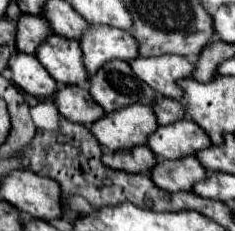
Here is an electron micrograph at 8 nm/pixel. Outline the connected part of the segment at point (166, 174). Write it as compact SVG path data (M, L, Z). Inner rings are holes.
M195 156L181 160L159 160L151 170L153 182L167 192L191 192L193 186L207 178L207 170Z

